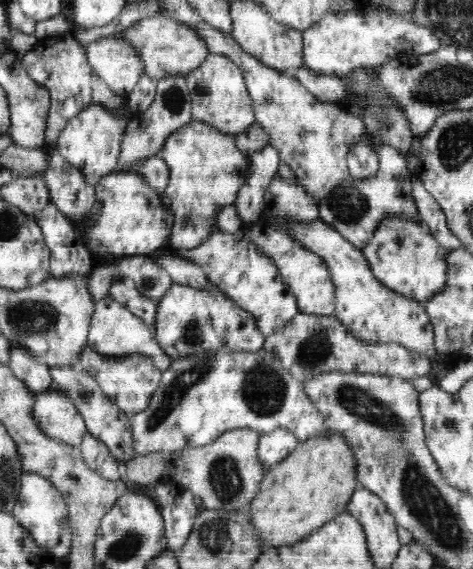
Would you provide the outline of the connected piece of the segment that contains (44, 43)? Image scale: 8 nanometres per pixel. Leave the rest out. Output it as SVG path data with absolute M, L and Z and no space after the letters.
M73 33L54 36L51 39L39 39L21 59L29 77L50 91L46 136L47 144L55 145L65 124L75 117L87 103L101 103L107 109L124 107L128 109L126 96L118 96L90 67L85 46L81 45Z

